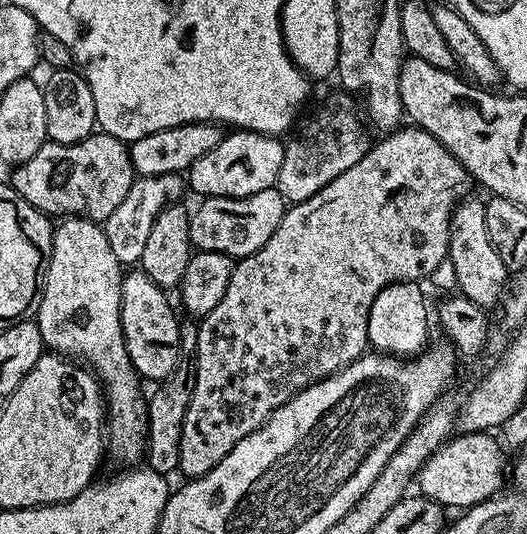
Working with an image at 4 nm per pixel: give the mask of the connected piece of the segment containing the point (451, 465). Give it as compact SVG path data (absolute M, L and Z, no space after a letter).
M470 431L448 439L421 467L418 476L419 494L439 503L444 509L467 509L475 503L493 498L503 488L500 486L504 483L504 475L506 479L506 451L501 440L496 437L491 439L492 437L491 434L482 431Z

